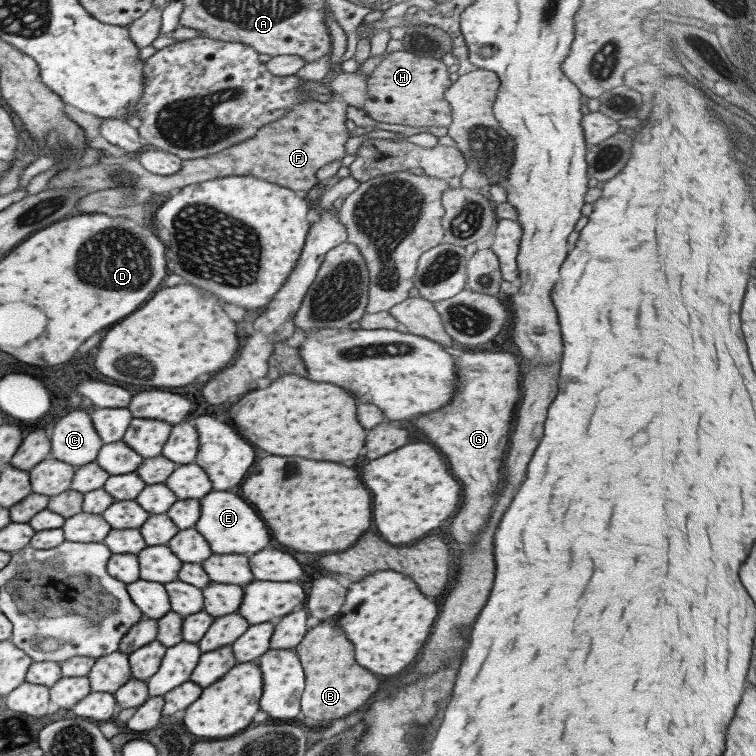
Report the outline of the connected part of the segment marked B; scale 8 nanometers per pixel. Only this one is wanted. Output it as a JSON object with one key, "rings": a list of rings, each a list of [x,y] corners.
{"rings":[[[328,618],[324,622],[312,622],[299,645],[293,649],[305,672],[305,689],[301,694],[301,719],[327,729],[338,719],[364,708],[366,700],[378,690],[380,680],[354,660],[354,648],[338,622]]]}

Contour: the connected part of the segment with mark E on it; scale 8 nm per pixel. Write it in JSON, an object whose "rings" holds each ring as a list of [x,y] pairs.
{"rings":[[[212,490],[201,498],[200,519],[195,524],[195,529],[202,533],[214,554],[244,554],[252,556],[264,550],[270,542],[270,534],[262,518],[236,494],[228,490]]]}

